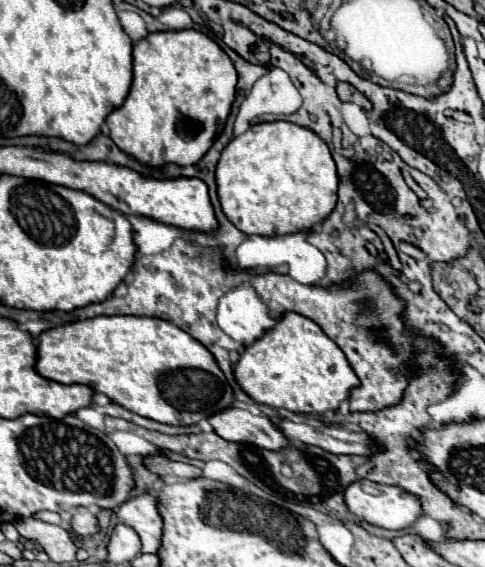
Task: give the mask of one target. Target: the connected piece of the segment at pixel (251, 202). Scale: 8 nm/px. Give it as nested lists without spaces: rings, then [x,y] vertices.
[[[272,121],[272,123],[256,123],[250,125],[250,129],[238,137],[234,137],[222,151],[222,157],[218,161],[216,167],[216,183],[218,183],[218,197],[220,197],[220,205],[226,213],[226,217],[246,235],[286,235],[286,233],[296,233],[296,231],[304,231],[304,229],[314,229],[316,225],[320,225],[328,215],[330,209],[334,209],[336,205],[336,189],[338,189],[338,175],[336,175],[336,165],[334,159],[330,155],[328,145],[312,131],[300,125],[294,125],[290,121]]]

